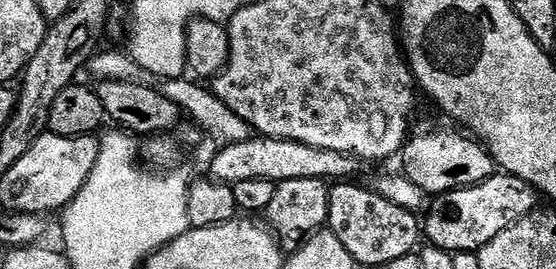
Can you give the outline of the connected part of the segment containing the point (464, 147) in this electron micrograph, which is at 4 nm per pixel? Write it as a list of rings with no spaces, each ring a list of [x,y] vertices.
[[[455,131],[420,132],[417,136],[416,133],[409,135],[398,153],[398,161],[400,160],[401,166],[404,167],[401,168],[402,175],[414,182],[414,186],[418,186],[418,190],[422,190],[425,197],[435,198],[454,190],[485,184],[498,171],[495,160],[483,144],[463,131]]]

